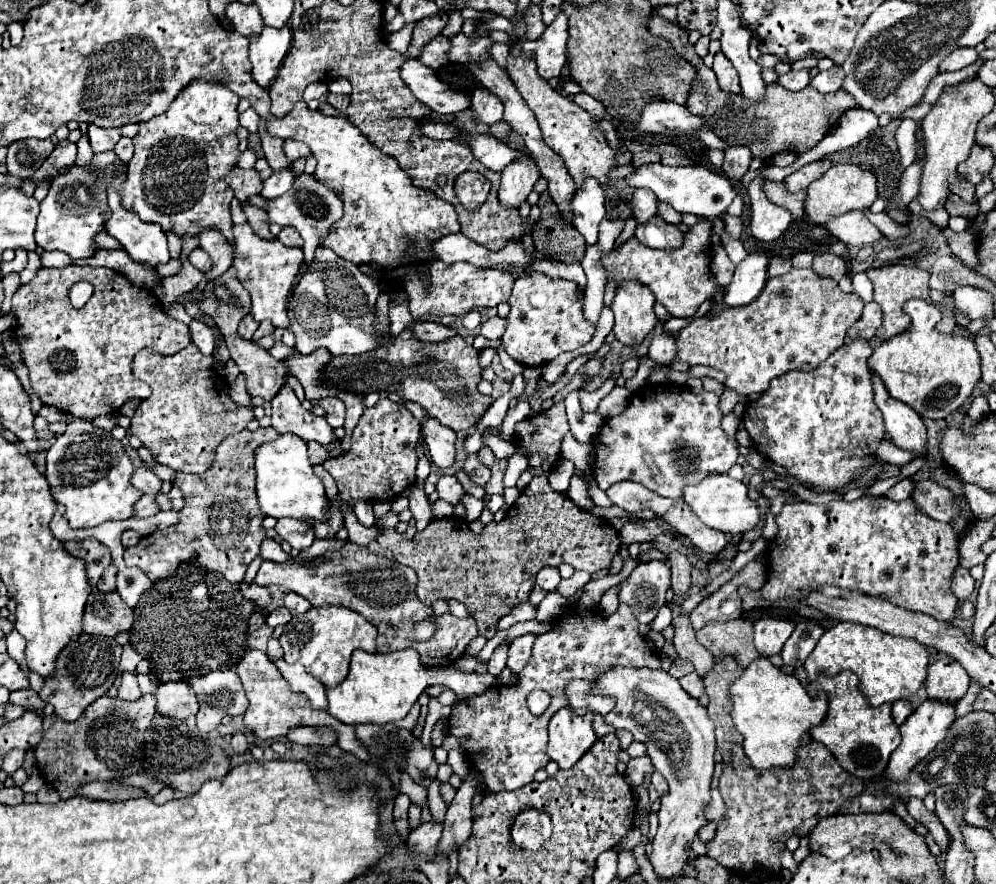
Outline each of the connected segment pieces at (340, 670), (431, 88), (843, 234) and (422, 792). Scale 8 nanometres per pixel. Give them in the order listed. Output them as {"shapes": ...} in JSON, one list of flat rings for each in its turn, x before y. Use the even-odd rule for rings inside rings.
{"shapes":[[[321,606,311,608,305,614,293,616,291,622,285,624,285,630,279,640,285,650,287,664,301,662,307,672,319,678,327,688,335,688,349,674,349,662,353,650,361,648,367,652,375,652,375,638,377,638,375,626,361,614,349,608]],[[407,60,401,68,401,76,411,92,437,114,457,114,471,108,471,96,441,82,429,66,419,60]],[[851,212,839,218,831,218,831,222,827,222,827,230,831,230,831,234,835,234,835,238,839,238,841,242,853,246,869,246,883,236,863,212]],[[405,772,401,774,399,792,411,796,411,800,413,800,415,804,419,804,419,806,423,806,425,800,427,800,427,788,423,788,423,786,419,786,419,784,415,784,415,782,411,782,411,778,409,778]]]}

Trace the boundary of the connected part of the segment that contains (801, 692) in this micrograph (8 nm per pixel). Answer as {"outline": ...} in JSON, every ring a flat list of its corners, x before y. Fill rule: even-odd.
{"outline":[[767,658,751,662,743,676,731,686,733,698,733,722,743,736,743,750,757,770,789,768,795,764,795,750,801,746,803,734,809,734,811,726,819,726,827,716,827,696,811,698,795,676,783,674]]}

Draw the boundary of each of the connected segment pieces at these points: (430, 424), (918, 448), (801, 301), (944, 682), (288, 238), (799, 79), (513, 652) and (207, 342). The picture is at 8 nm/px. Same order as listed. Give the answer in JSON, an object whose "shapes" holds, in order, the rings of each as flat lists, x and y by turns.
{"shapes":[[[431,416,421,424,421,430,423,430,423,438,425,438,433,464,439,468,451,466,455,462,455,454,457,454,457,450,455,450,457,434,451,432,447,426,441,426]],[[873,374,873,392,875,392,875,404,883,414,885,428,889,438,903,450,919,452,919,456,927,456,927,430,921,420,921,416,911,410,911,406,905,406,903,402,891,398,887,394,887,388,883,382]],[[793,268,783,276,769,278,765,282,763,292,757,296,753,304,727,308,715,318,695,318,687,328,679,330,677,362,687,362,691,366,705,364,719,368,727,376,725,388,731,388,743,396,749,396,753,392,761,394,763,390,767,390,769,382,779,374,785,374,787,370,795,368,811,370,823,360,827,360,837,348,841,348,847,336,847,328,859,320,863,306,865,302,857,294,841,292,835,282,831,282,829,278,815,276,811,268,807,270]],[[945,656,929,666,925,688,927,696,935,702,957,702,965,696,969,682,971,678,963,666,957,660]],[[285,226,277,238,279,238,279,242,283,242,285,246,303,248,303,238,299,236,299,232,297,232,297,230,291,230,291,226]],[[791,70,785,76,779,76,779,84,785,86,787,90,793,90,793,92,803,90,809,84,809,72,807,70,799,70,799,72]],[[525,634,525,636,519,636,511,642,511,648,509,648,509,658,507,658,507,666,511,668,511,672,519,674,529,658,531,658,531,650,533,650,533,642,535,642,535,634]],[[193,320,193,322,189,324,189,330,191,330,191,340,193,340,193,344,195,344,203,354,213,354,213,348,215,348,213,330,211,330,205,322,199,322,199,320]]]}

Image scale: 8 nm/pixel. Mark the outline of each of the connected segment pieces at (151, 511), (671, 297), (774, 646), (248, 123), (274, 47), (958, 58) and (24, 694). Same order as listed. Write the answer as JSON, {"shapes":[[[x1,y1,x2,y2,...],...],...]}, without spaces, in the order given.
{"shapes":[[[143,496,143,498,135,504,135,516,139,516,139,518,155,516,157,512,161,512,161,508,159,508,159,504,157,504,157,498,153,498,153,496]],[[707,222,695,224,685,234,685,244,677,250,653,250,641,246,637,238,631,238,619,250,611,250,609,256,603,256,603,266,607,274,613,274,615,284,625,280,639,280,651,288,655,298,667,308,671,316,689,318,715,292,715,282,711,280,711,272,709,272,709,262,711,262,709,234,711,234,711,224]],[[761,618,755,622,755,646,763,656,775,656,781,652,785,640,795,630,795,624,779,618]],[[249,108,249,110,245,110,241,114,241,126,247,128,249,132,257,132,257,122,259,122,259,116,257,116,257,112,253,108]],[[265,26,259,38,251,38,249,60,253,66,253,80,261,88,271,86,289,48,291,48,291,30,287,26,283,30]],[[957,48,939,64,939,72,955,72,977,60,975,48]],[[31,688,11,692,11,702,13,702,13,704,23,706,25,710,33,710,33,712,43,710,43,706,45,706,45,702,39,698,39,694,37,694,37,692,33,692]]]}

